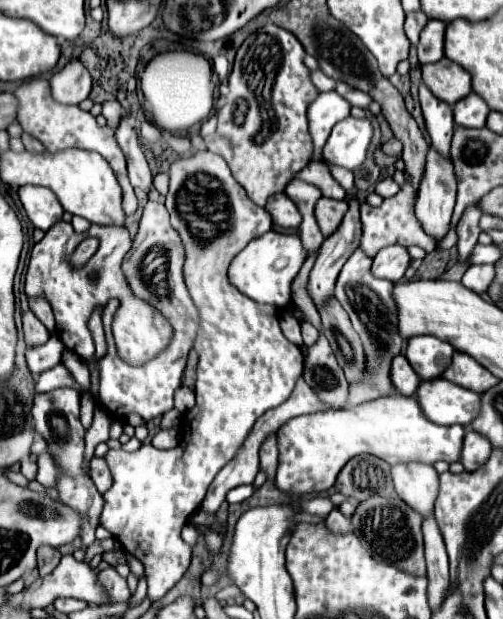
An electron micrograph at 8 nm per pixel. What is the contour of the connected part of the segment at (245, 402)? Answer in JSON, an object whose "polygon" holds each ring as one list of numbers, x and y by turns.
{"polygon":[[204,150,190,158,176,160,170,166,170,190,166,194,166,208,170,212,170,222,180,234,186,248,184,282,198,308,198,334,194,340,194,350,198,354,196,366,196,406,184,414,184,436,180,446,174,450,158,450,152,444,142,444,136,452,108,450,104,460,112,472,114,484,104,494,104,510,100,516,100,526,104,526,112,536,142,564,148,578,148,598,160,600,188,570,190,566,190,546,180,542,180,530,188,516,200,508,208,486,214,476,230,460,234,460,244,444,244,438,252,432,256,420,270,408,280,406,292,394,298,378,302,376,302,350,288,342,278,326,278,310,274,306,264,306,248,300,238,292,228,280,228,266,246,244,268,230,272,230,272,218,266,208,256,206,246,190,234,180,224,158]]}

